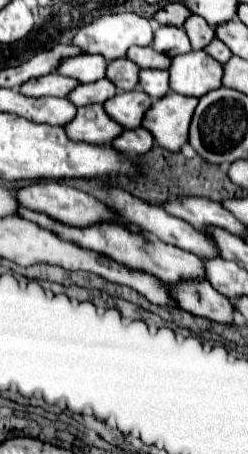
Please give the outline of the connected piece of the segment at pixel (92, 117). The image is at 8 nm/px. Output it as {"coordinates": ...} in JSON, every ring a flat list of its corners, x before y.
{"coordinates":[[101,105,79,107,75,119,65,125,67,137,71,141,85,141,91,145,107,145,111,143,123,129,113,119,107,117]]}

